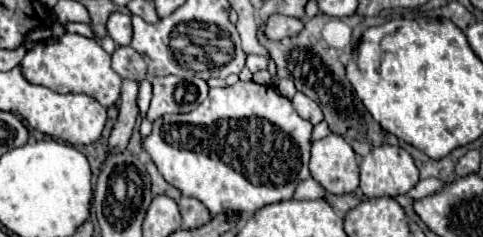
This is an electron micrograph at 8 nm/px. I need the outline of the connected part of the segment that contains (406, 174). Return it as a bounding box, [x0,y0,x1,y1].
[360,144,418,198]

